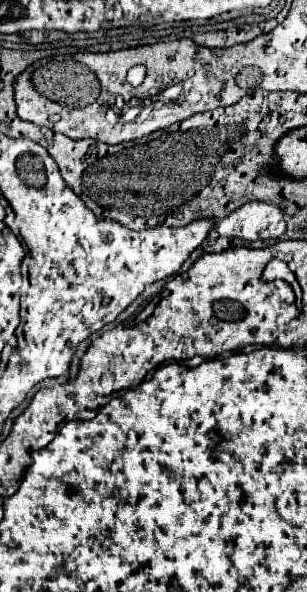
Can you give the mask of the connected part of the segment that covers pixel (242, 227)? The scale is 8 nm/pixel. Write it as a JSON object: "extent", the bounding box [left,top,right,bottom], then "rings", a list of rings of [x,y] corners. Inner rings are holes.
{"extent":[216,201,286,243],"rings":[[[254,201],[224,217],[222,223],[216,225],[216,231],[220,237],[238,237],[252,243],[260,239],[278,239],[286,231],[286,221],[278,207]]]}

